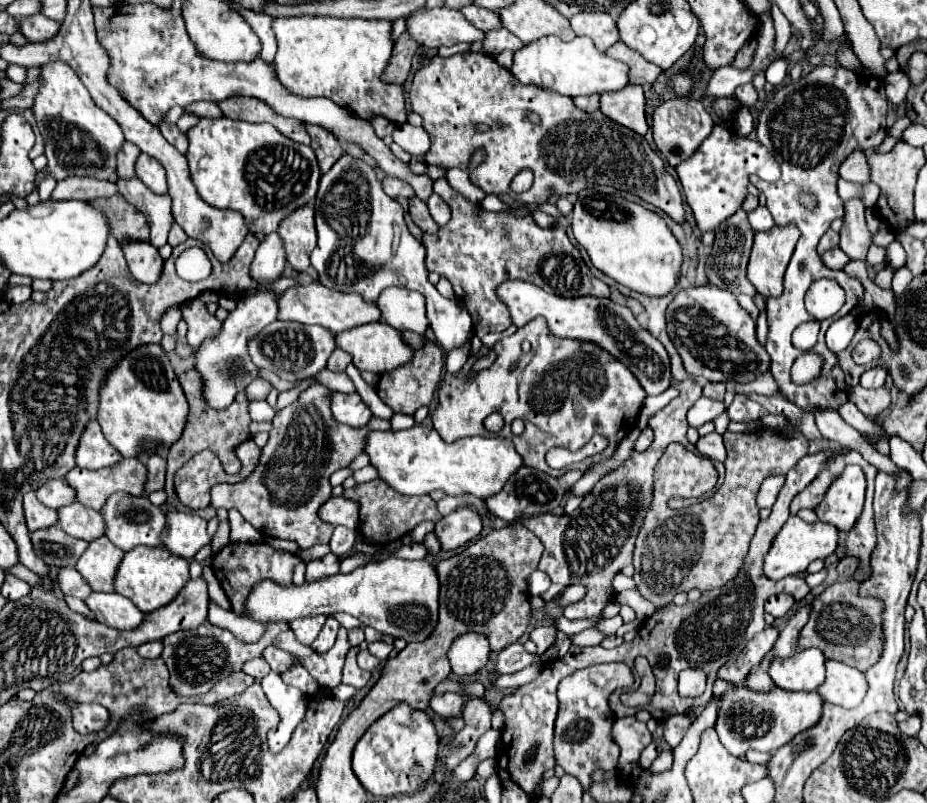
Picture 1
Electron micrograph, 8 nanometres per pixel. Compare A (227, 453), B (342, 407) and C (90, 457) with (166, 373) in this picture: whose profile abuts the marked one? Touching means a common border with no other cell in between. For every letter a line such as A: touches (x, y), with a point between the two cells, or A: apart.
A: touches (187, 411)
B: apart
C: touches (106, 438)

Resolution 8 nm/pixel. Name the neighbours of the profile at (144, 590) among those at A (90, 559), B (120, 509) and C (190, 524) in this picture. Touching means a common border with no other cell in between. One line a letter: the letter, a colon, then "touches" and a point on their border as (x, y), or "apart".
A: touches (116, 571)
B: touches (142, 545)
C: touches (174, 553)

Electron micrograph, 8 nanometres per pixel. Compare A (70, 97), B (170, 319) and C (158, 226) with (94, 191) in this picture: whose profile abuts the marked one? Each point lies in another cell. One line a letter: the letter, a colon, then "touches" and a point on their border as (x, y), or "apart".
A: touches (92, 176)
B: apart
C: touches (117, 186)

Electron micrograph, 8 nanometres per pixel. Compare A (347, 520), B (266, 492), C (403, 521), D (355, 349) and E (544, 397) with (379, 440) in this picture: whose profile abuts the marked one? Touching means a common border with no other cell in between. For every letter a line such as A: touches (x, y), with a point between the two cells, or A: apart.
A: apart
B: touches (369, 433)
C: touches (398, 491)
D: apart
E: touches (458, 438)

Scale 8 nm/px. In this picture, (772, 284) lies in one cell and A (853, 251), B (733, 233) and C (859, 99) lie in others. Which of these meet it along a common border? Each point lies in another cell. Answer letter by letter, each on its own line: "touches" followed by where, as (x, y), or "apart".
A: apart
B: touches (747, 266)
C: touches (796, 242)

